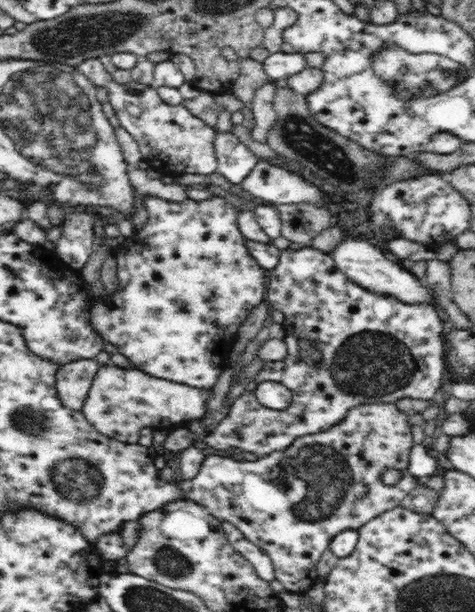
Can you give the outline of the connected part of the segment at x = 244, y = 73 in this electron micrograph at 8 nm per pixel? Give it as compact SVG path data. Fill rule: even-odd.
M231 54L232 60L239 61L239 76L234 80L232 95L246 105L250 105L252 97L258 88L269 82L263 63L250 57L237 60L235 54Z

